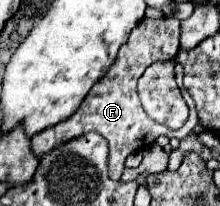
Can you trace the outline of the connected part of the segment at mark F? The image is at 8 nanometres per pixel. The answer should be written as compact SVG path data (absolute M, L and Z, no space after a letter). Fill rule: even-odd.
M161 17L161 19L143 19L129 35L129 41L119 49L119 55L117 55L117 61L113 63L113 67L103 75L103 79L99 79L93 89L87 93L87 97L83 99L81 107L65 121L49 127L49 129L43 129L39 131L37 135L33 135L31 139L31 149L37 157L41 157L43 153L51 151L53 147L73 139L73 137L79 137L87 131L97 131L101 133L107 141L109 141L109 177L119 181L121 175L123 175L123 163L127 159L127 155L135 153L135 151L141 151L143 147L149 147L155 143L155 139L159 135L165 135L165 137L175 137L175 139L185 139L193 127L197 125L197 111L196 105L189 92L183 86L183 65L178 63L175 65L175 79L180 87L181 94L187 103L189 108L189 117L177 131L169 129L169 127L163 127L159 123L155 123L153 119L147 119L145 111L141 109L141 103L139 103L139 97L137 97L137 79L143 75L143 71L155 63L155 61L165 61L165 59L173 59L179 51L179 35L181 35L181 23L179 19L175 17Z

